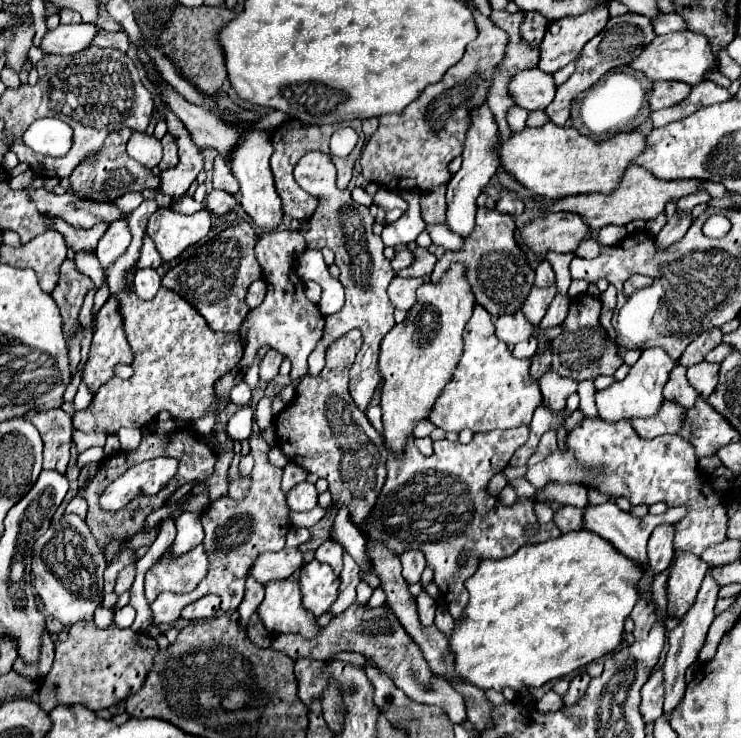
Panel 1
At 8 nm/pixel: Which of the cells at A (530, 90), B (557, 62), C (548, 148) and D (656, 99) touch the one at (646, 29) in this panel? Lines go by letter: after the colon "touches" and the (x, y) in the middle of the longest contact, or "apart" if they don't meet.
A: touches (551, 100)
B: touches (595, 35)
C: touches (557, 125)
D: apart

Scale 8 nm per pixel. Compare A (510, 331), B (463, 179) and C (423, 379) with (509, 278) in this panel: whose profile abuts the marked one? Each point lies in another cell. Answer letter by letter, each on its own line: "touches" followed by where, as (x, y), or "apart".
A: touches (507, 312)
B: touches (475, 224)
C: touches (464, 276)

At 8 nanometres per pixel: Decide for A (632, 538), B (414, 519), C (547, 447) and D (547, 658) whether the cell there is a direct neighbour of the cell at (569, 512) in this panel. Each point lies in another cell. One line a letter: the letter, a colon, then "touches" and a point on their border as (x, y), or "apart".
A: touches (582, 517)
B: touches (557, 526)
C: apart
D: touches (571, 531)

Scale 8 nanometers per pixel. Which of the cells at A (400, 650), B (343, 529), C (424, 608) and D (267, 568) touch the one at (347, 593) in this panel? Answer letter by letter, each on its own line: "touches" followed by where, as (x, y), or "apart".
A: touches (346, 609)
B: touches (353, 559)
C: apart
D: apart

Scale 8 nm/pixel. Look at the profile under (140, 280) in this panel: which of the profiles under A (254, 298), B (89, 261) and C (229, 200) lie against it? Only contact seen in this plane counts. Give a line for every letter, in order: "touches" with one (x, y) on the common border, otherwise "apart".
A: apart
B: apart
C: apart

